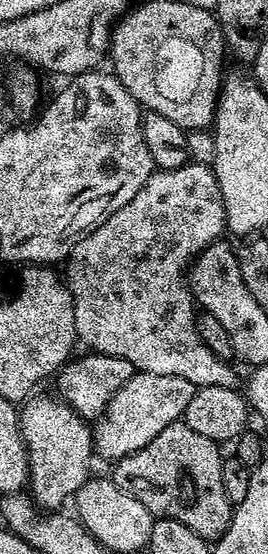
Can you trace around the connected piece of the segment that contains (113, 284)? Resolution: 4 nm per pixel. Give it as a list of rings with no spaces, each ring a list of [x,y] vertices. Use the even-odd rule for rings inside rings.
[[[187,163],[184,167],[175,169],[158,169],[151,173],[150,178],[108,219],[104,219],[100,224],[95,225],[93,229],[87,232],[86,236],[81,237],[79,241],[70,248],[70,256],[64,262],[64,280],[70,294],[74,300],[74,314],[76,315],[76,331],[78,332],[78,341],[86,344],[87,350],[104,355],[116,355],[116,359],[128,359],[132,367],[139,373],[151,373],[152,375],[180,375],[180,379],[188,379],[196,387],[228,387],[235,388],[234,369],[230,365],[225,365],[223,358],[219,354],[212,352],[200,339],[196,331],[196,302],[194,295],[190,291],[190,282],[188,280],[188,270],[195,257],[202,252],[206,246],[219,240],[226,229],[226,216],[224,215],[224,199],[220,195],[220,187],[216,183],[216,175],[213,168],[208,165],[196,165]]]

